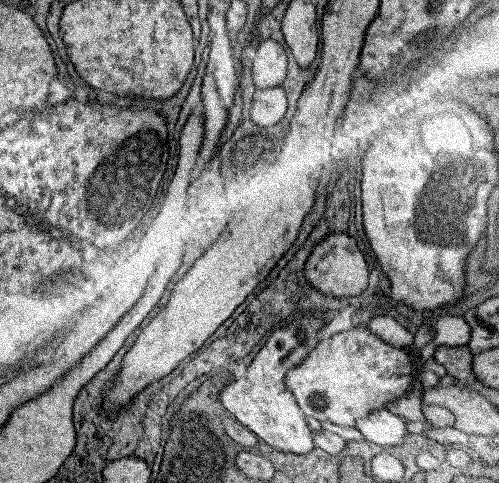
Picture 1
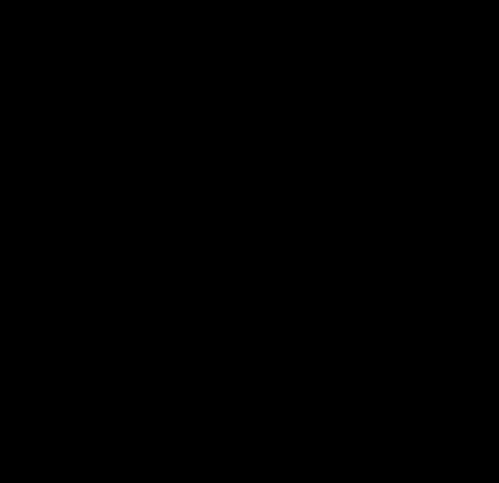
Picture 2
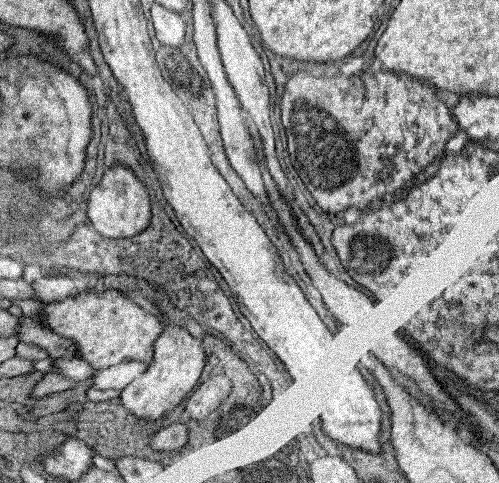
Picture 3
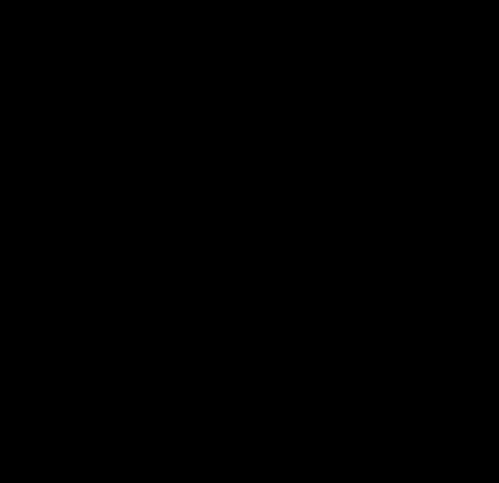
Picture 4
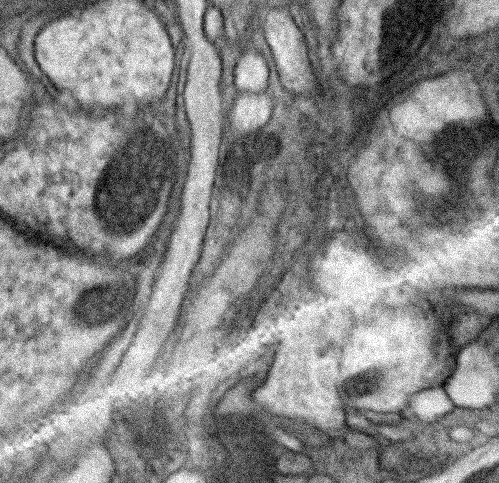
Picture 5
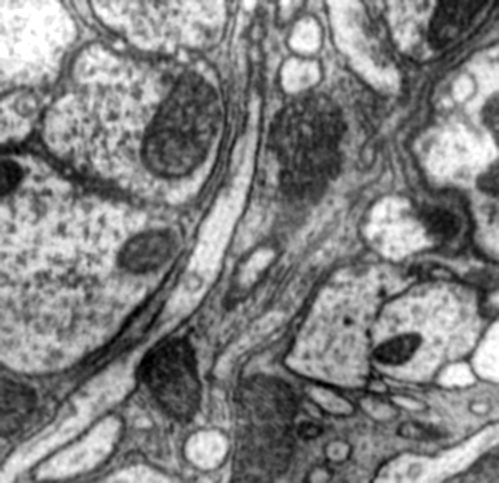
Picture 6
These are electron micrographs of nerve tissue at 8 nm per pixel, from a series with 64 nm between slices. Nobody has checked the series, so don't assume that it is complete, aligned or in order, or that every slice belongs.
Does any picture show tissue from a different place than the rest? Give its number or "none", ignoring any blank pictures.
none

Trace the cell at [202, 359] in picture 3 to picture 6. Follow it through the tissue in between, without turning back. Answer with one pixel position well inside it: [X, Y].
[333, 346]

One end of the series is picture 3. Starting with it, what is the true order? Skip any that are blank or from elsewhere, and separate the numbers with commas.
3, 1, 5, 6

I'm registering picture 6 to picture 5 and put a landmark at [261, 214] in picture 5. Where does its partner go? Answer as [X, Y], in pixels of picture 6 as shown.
[308, 173]

